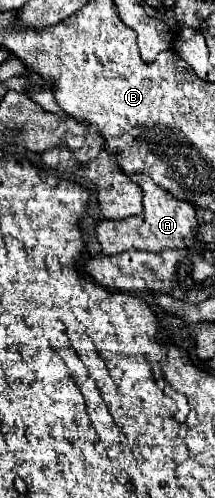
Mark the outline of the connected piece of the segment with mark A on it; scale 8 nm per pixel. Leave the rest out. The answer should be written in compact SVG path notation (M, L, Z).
M131 175L135 183L143 189L143 207L145 215L143 217L127 217L121 221L99 221L95 231L97 239L101 243L101 249L105 255L117 255L123 251L153 251L159 253L163 249L181 249L181 247L194 247L197 243L197 217L195 217L195 207L189 205L187 201L175 199L171 193L159 189L149 177L135 177Z

